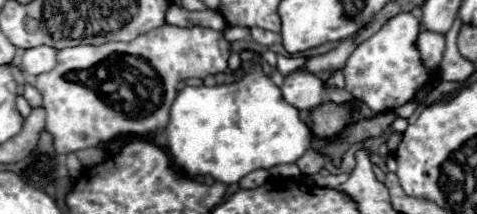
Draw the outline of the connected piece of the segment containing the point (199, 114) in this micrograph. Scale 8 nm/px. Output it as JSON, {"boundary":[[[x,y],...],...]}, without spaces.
{"boundary":[[[257,65],[231,85],[183,87],[171,105],[165,133],[167,153],[175,169],[187,177],[209,175],[225,185],[239,183],[255,169],[295,163],[313,139],[299,119],[299,111],[285,103],[281,89]]]}

